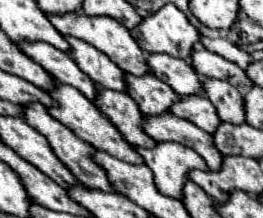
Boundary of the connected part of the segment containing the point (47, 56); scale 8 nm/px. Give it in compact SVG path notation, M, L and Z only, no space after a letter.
M20 42L18 46L24 54L30 54L30 58L34 58L46 72L50 72L54 76L54 80L78 88L82 94L86 94L86 98L96 102L96 98L98 98L96 82L88 74L84 74L66 52L54 48L46 42L34 42L34 44Z

